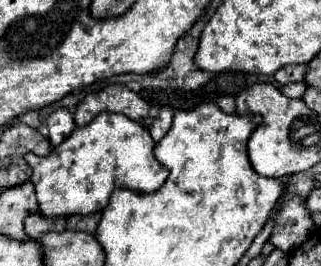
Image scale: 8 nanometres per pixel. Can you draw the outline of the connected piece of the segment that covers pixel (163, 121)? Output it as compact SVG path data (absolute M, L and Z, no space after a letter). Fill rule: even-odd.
M162 107L160 109L160 113L158 113L158 117L152 121L152 125L150 125L150 135L152 135L152 139L154 141L160 141L166 133L168 133L168 129L170 129L170 125L172 125L172 117L174 117L174 109L172 107Z

